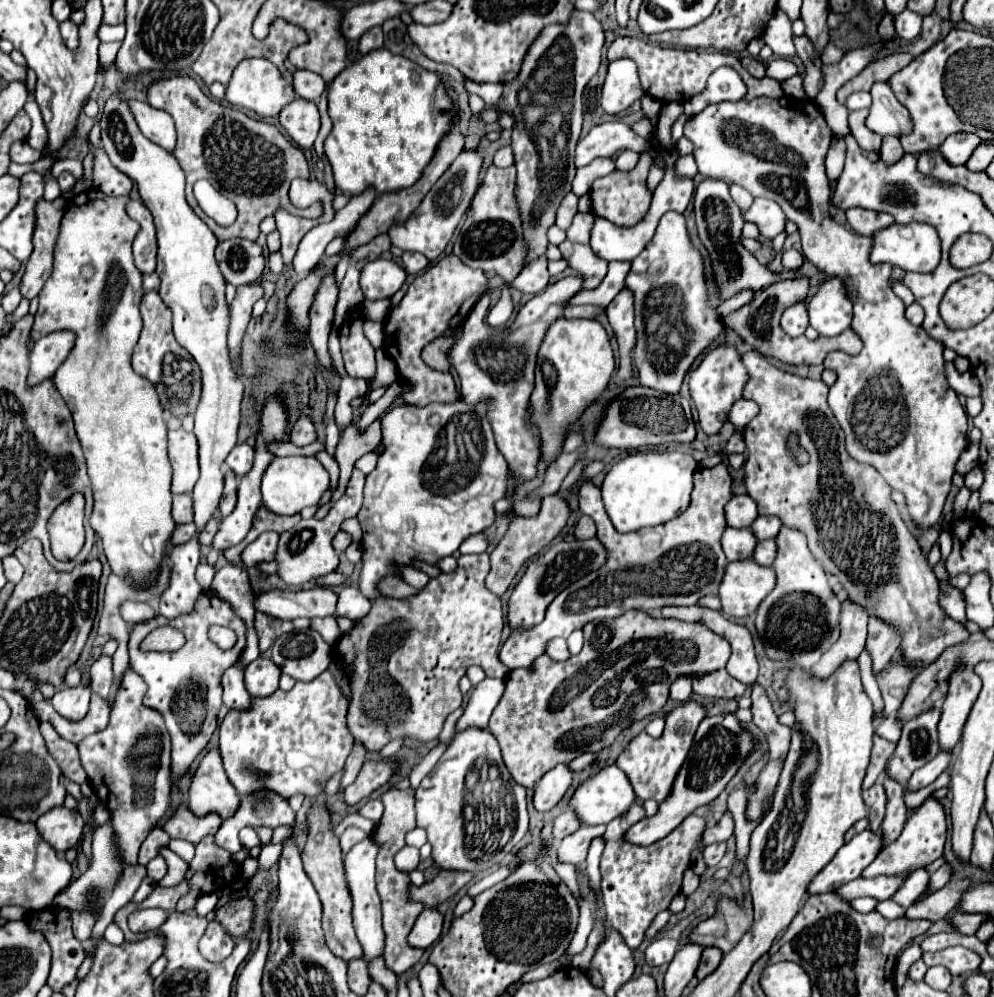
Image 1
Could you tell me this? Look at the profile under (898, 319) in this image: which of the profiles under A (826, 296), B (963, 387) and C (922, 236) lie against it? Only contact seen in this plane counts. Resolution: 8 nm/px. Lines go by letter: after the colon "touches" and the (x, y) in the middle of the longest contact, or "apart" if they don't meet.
A: touches (847, 295)
B: touches (948, 381)
C: touches (869, 255)

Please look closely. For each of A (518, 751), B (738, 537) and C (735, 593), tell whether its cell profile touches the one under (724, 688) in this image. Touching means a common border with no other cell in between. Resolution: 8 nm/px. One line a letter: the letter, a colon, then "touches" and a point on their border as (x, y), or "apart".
A: touches (708, 672)
B: apart
C: apart

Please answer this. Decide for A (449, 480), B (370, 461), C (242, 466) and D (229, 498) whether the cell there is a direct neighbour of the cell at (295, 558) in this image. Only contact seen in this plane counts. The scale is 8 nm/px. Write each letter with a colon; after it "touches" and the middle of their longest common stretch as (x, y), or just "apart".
A: touches (362, 493)
B: touches (359, 470)
C: apart
D: apart

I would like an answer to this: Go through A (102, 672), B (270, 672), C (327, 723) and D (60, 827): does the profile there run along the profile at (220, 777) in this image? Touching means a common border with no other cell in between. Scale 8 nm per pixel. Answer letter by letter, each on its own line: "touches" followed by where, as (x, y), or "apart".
A: apart
B: apart
C: touches (226, 773)
D: apart

